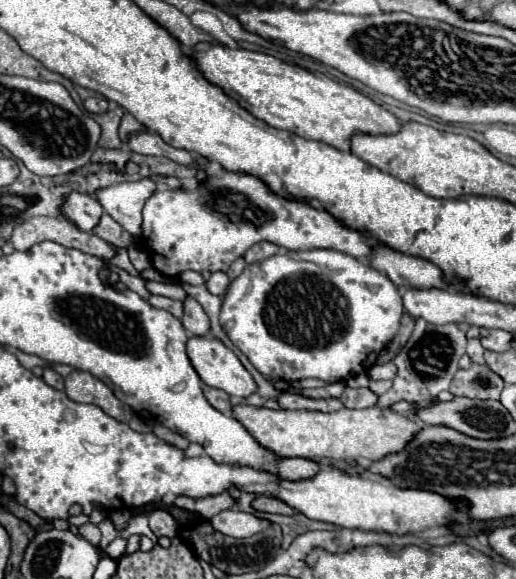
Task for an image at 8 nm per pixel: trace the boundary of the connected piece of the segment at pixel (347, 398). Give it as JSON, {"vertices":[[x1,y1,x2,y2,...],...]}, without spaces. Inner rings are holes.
{"vertices":[[346,387,344,393,340,395,340,401,346,405,346,407,352,407,352,409,364,409,364,407,374,407,376,405,376,395,364,387,364,389,352,389,352,387]]}

